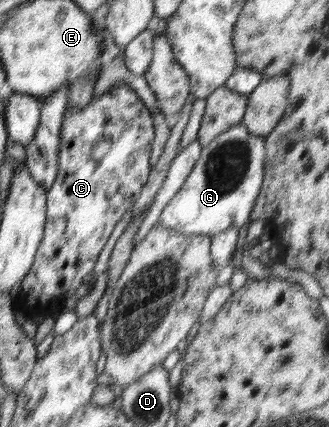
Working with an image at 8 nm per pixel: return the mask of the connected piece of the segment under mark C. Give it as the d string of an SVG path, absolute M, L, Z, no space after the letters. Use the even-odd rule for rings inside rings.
M125 82L113 85L104 95L95 97L95 100L82 109L65 111L60 133L58 173L53 184L46 189L46 223L43 236L31 271L21 282L18 293L18 297L24 299L30 319L38 316L56 317L65 307L67 299L82 293L82 279L95 267L115 225L139 198L141 189L149 178L154 134L150 110Z

